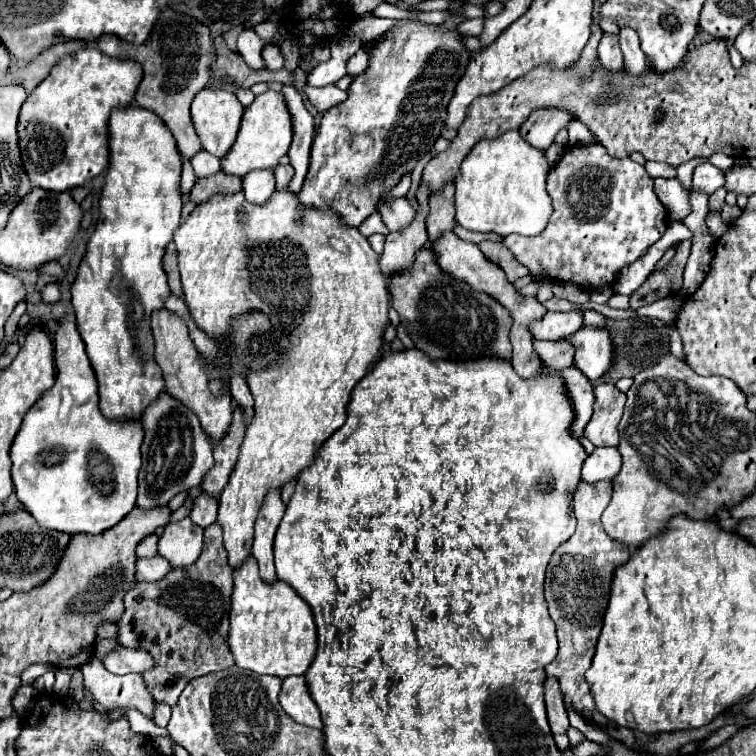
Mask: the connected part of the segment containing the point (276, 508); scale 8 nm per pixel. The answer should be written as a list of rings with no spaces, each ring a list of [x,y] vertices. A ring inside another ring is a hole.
[[[270,490],[266,494],[264,504],[262,504],[258,518],[256,518],[256,534],[254,534],[252,556],[258,560],[262,580],[270,582],[270,584],[276,580],[272,544],[274,544],[276,528],[284,516],[284,510],[286,510],[286,506],[280,500],[280,490]]]

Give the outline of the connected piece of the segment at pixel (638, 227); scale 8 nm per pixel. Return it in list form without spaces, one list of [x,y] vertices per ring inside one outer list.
[[[600,144],[570,146],[556,166],[550,168],[546,176],[546,192],[552,200],[552,216],[548,226],[538,236],[512,234],[504,238],[504,246],[512,256],[524,264],[530,274],[544,274],[558,282],[570,282],[584,290],[594,290],[598,286],[610,286],[618,278],[618,272],[636,262],[646,250],[658,242],[668,226],[668,212],[654,194],[654,178],[648,176],[644,166],[632,162],[630,158],[612,158]]]

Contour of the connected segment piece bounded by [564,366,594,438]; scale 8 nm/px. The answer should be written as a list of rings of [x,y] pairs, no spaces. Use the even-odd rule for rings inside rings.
[[[572,366],[564,370],[564,378],[566,378],[566,386],[570,390],[570,398],[576,410],[576,420],[572,422],[572,434],[580,438],[584,432],[584,426],[588,424],[592,416],[592,404],[594,404],[592,384],[588,378],[584,378],[584,374],[578,368],[572,368]]]

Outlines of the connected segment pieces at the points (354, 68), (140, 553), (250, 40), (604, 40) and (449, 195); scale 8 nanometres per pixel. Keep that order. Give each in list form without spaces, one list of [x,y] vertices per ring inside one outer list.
[[[361,47],[356,54],[350,57],[346,63],[347,74],[356,77],[363,73],[368,67],[369,57],[367,52]]]
[[[150,534],[150,536],[146,536],[146,538],[138,544],[136,556],[138,556],[138,558],[152,558],[152,556],[158,554],[156,546],[158,546],[158,536],[156,536],[156,534]]]
[[[244,28],[238,36],[238,52],[244,58],[244,62],[254,68],[254,70],[262,70],[264,68],[264,60],[262,60],[262,50],[272,44],[266,40],[260,40],[254,32],[254,28]]]
[[[602,34],[600,44],[598,44],[598,60],[610,72],[618,72],[620,70],[624,60],[622,60],[622,50],[620,50],[620,44],[618,44],[618,36]]]
[[[454,182],[444,184],[440,192],[430,194],[430,214],[426,218],[430,240],[454,228]]]

